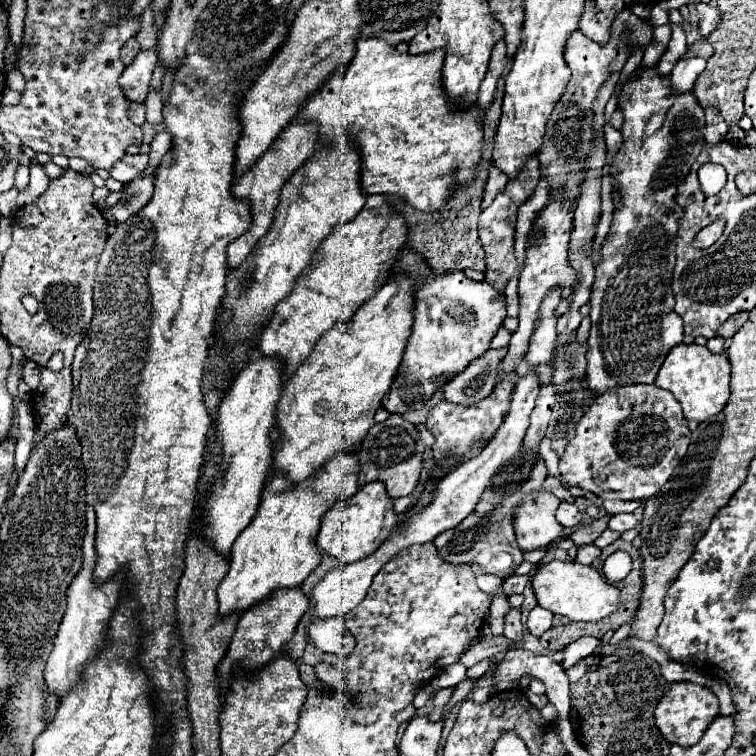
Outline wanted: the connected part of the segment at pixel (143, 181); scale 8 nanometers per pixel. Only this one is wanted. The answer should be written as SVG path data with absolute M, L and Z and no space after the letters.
M156 174L134 178L122 190L122 198L118 200L118 204L114 204L110 208L104 208L104 212L112 216L114 224L126 222L130 216L134 216L136 212L140 212L148 204L148 200L152 200L154 180L156 180Z

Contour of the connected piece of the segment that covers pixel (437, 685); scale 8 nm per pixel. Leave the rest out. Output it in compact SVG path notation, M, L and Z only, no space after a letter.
M456 662L456 664L444 668L438 676L434 676L430 684L432 684L434 690L440 690L440 688L456 686L456 684L460 684L464 678L466 678L466 666L464 666L462 662Z

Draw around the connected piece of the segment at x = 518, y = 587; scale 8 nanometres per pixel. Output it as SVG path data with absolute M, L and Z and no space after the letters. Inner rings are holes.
M512 574L512 576L508 576L508 578L502 580L502 584L500 584L500 592L502 592L504 596L510 596L510 594L522 594L526 582L528 582L528 576Z

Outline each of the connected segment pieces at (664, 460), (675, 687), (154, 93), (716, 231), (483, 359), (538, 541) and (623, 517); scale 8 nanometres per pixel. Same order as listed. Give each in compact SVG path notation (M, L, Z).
M624 384L596 396L560 458L562 486L578 486L600 498L638 500L654 496L672 476L690 444L688 422L672 392L656 384Z
M674 682L670 690L660 698L654 710L656 726L660 728L660 732L666 736L670 744L680 744L680 746L696 744L702 738L704 730L710 726L710 722L716 718L716 714L718 714L716 694L710 688L694 682Z
M150 90L144 106L146 106L146 122L148 124L160 124L164 120L164 116L162 116L164 104L160 98L160 90Z
M716 220L714 224L710 224L710 226L702 228L690 244L692 244L694 248L702 248L702 250L704 250L704 248L712 246L712 244L720 238L722 230L724 230L724 220Z
M506 348L500 350L486 350L480 358L472 360L462 372L458 372L454 378L450 378L444 386L444 398L454 404L476 404L482 398L486 398L494 384L498 366L506 356Z
M536 492L516 508L514 528L518 546L524 552L540 550L554 544L562 534L564 526L556 520L556 508L560 500L552 492Z
M616 514L616 516L610 518L608 528L622 534L622 532L626 532L626 530L632 530L632 528L636 526L636 522L638 522L638 520L636 520L634 514Z

